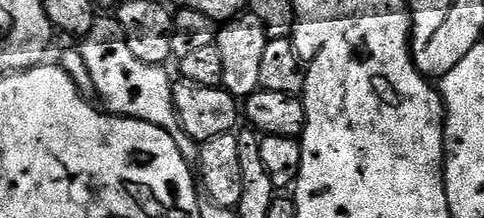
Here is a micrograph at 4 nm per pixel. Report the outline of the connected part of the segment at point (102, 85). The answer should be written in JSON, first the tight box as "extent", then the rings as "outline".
{"extent":[78,17,200,168],"outline":[[[116,17],[97,18],[90,33],[86,33],[79,40],[78,50],[84,54],[84,60],[90,69],[92,91],[97,95],[95,98],[111,114],[123,115],[126,119],[146,121],[170,133],[170,137],[174,137],[174,145],[178,145],[178,153],[182,153],[189,167],[199,168],[200,144],[194,137],[190,137],[190,133],[186,133],[186,129],[182,129],[180,124],[172,96],[173,76],[168,76],[163,66],[146,64],[134,57],[133,50],[127,44],[127,35]]]}

